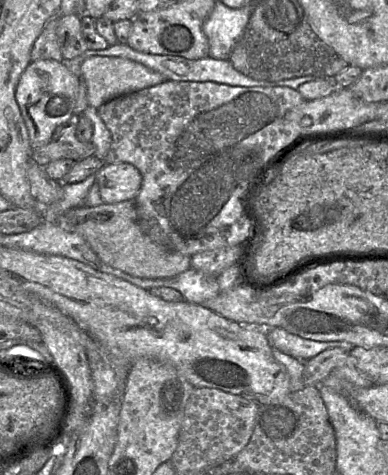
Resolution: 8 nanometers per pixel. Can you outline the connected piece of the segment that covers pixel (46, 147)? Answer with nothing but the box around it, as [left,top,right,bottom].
[32,113,94,167]

